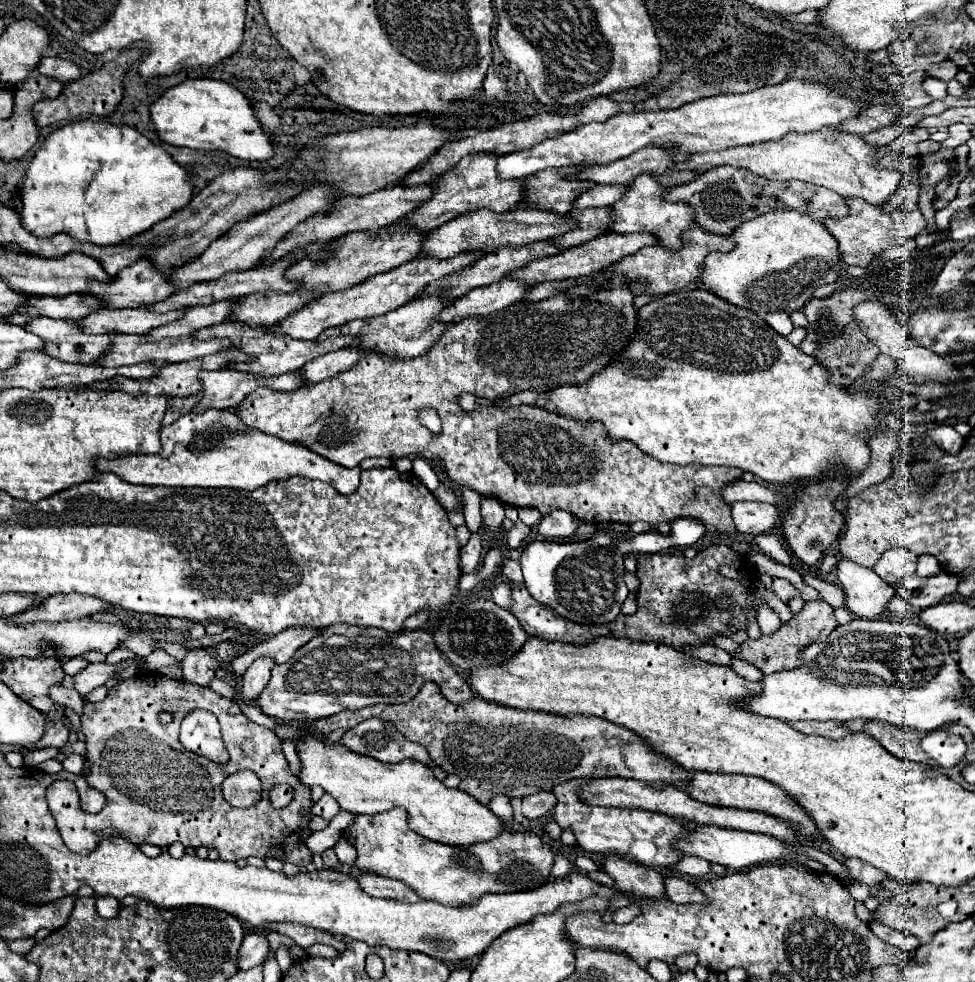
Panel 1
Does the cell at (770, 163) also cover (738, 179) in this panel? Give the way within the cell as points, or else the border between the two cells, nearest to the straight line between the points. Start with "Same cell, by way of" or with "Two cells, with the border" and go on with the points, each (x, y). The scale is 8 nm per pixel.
Two cells, with the border (713, 168), (728, 165), (747, 170), (752, 172), (752, 174), (756, 174), (756, 176), (768, 178), (768, 180), (793, 180)

